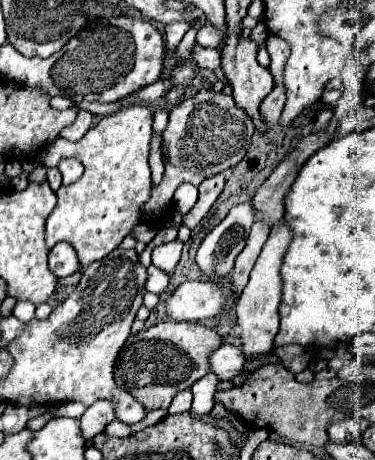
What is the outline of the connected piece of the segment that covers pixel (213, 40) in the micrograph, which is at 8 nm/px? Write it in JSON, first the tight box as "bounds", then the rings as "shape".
{"bounds":[196,25,226,49],"shape":[[[202,25],[200,29],[198,29],[198,33],[196,33],[196,43],[200,43],[202,47],[212,47],[212,49],[216,49],[218,47],[218,41],[222,39],[222,37],[226,37],[226,31],[224,33],[220,33],[218,29],[214,29],[212,25]]]}

